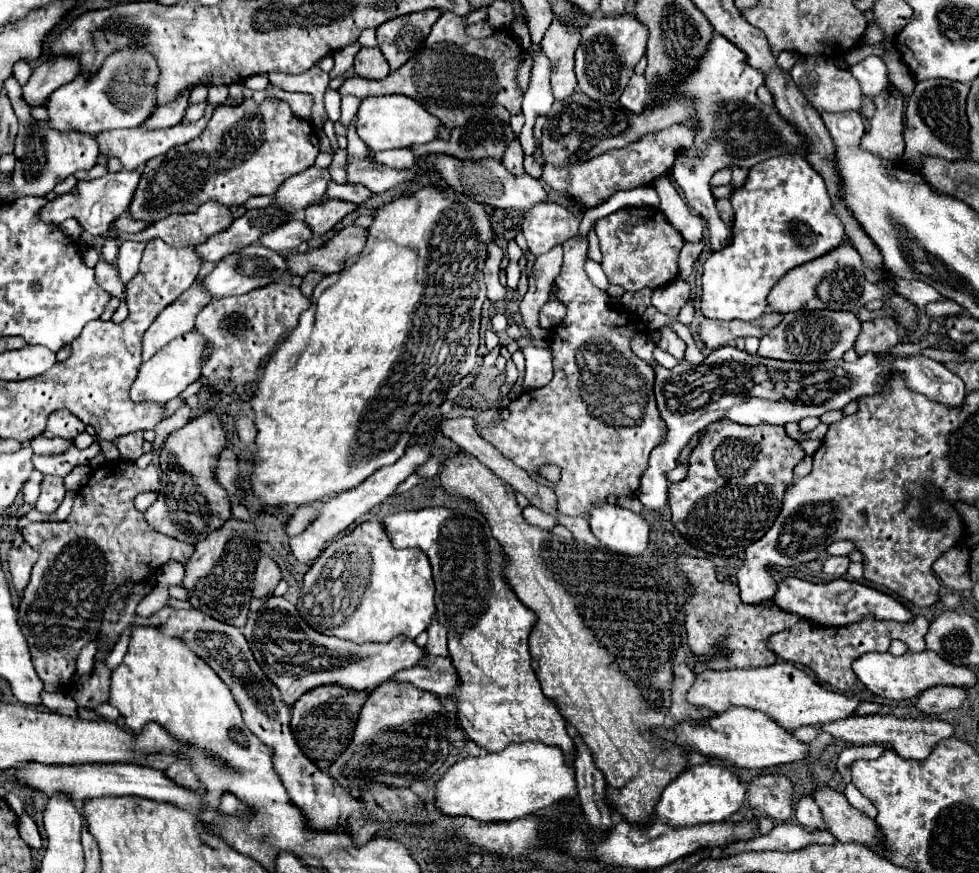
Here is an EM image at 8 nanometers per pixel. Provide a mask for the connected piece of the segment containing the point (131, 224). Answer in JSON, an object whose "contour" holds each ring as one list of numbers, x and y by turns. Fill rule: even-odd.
{"contour":[[121,216,117,222,115,222,115,232,139,232,143,228,147,228,149,224,141,224,139,220,129,220,129,216]]}

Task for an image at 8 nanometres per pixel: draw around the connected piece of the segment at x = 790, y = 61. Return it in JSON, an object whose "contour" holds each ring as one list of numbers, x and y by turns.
{"contour":[[785,51,779,56,779,60,777,60,777,68,783,70,783,72,789,72,795,62,797,62,797,54]]}

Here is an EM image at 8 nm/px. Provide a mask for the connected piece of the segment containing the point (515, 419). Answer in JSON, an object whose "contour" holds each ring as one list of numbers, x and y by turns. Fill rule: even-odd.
{"contour":[[571,238,563,244,563,250,565,250,565,258,563,258,563,268,561,268,561,274,555,278,555,284,557,284,557,300,561,300,565,306,567,306,567,314,563,318,563,322,553,330,553,340,551,340,551,350,553,350,553,368,555,368,555,376,551,380,551,384,547,384,545,388,535,388,535,390,527,390,523,392,515,402,509,404,509,420,505,422,497,422,493,424,493,420,497,418,497,412,499,412,499,406,491,406,487,408,485,412,481,412,475,422,477,424,483,424,485,430,481,432,481,436,485,440,489,440,505,458,509,458,513,464,517,464,519,468,523,468,525,472,529,472,529,476,533,476,537,482,549,486,555,490,557,494,557,500,559,500,559,508,563,514,569,514,569,516,581,516,585,512,591,510,593,504,599,504,599,502,605,502,609,496,635,496,637,488,639,488,639,480,641,480,641,474,645,472,647,468,647,462,649,462,649,454,655,446,659,446,663,440,665,440,665,434,667,434,667,426,663,422,663,418,659,416,659,410,657,410,657,404,655,404,655,396,653,396,653,368,645,362,641,362,641,358,633,356,631,348,629,348,629,336,633,336,633,332,645,332,645,324,639,316,629,316,629,312,621,310,621,308,615,308,607,302,607,294,601,292,599,288,595,288,587,274,585,274,585,260,587,260,587,238,585,240,577,240,577,238],[545,464,555,464,561,468,561,478,559,482,549,482,547,478,543,478,539,474,539,468,545,466]]}

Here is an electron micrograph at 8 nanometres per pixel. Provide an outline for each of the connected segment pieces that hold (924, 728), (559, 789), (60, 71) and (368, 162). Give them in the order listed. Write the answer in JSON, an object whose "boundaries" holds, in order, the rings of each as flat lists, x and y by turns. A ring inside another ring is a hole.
{"boundaries":[[[871,714,871,716,851,716,849,720,837,720,833,724,823,724,823,730,837,740,851,744,887,744,903,758,921,760,927,758,931,748,949,736,953,736,953,726,943,720,899,720,895,716]],[[521,742,509,744,497,754,465,758,453,764,437,782,433,804,449,816,509,822,573,798,577,798,577,774,563,750,541,742]],[[49,60,33,70,29,82,23,86,23,100,29,108,41,106,59,86,77,76,77,64,73,60]],[[347,130,347,182,363,184,371,192,385,192,397,184,411,180,419,166,411,170,393,170,369,158,369,148,359,140,357,132]]]}

